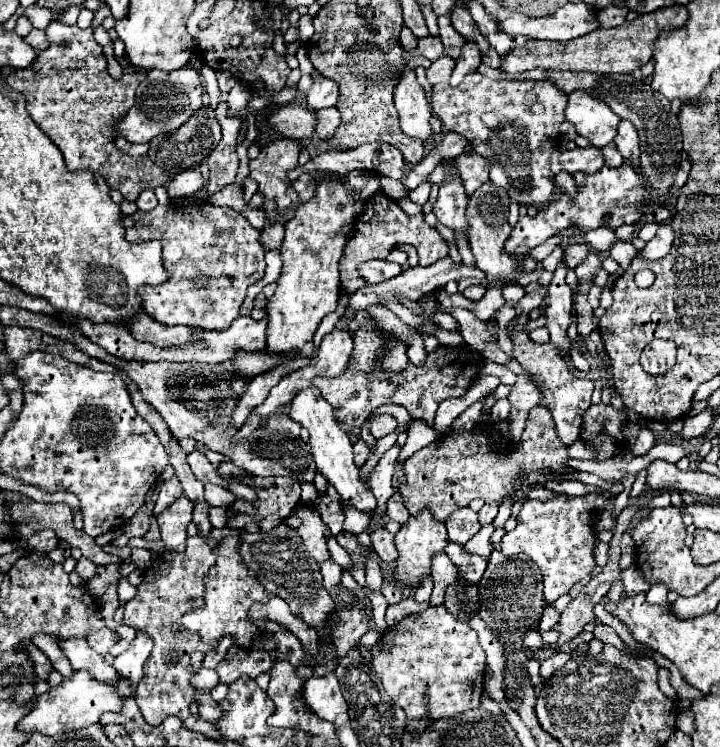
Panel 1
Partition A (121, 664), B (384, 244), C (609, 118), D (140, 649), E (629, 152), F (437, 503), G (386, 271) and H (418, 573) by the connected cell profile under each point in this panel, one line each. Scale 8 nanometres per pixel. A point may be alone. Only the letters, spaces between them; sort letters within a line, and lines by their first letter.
A D
B
C
E
F
G
H

